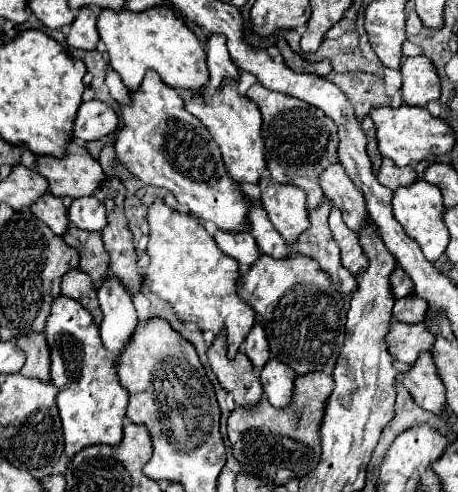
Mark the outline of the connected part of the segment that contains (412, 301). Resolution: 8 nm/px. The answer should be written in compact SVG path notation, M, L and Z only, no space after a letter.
M416 294L400 298L394 304L394 318L398 322L408 322L408 324L422 322L426 312L428 312L428 302Z

